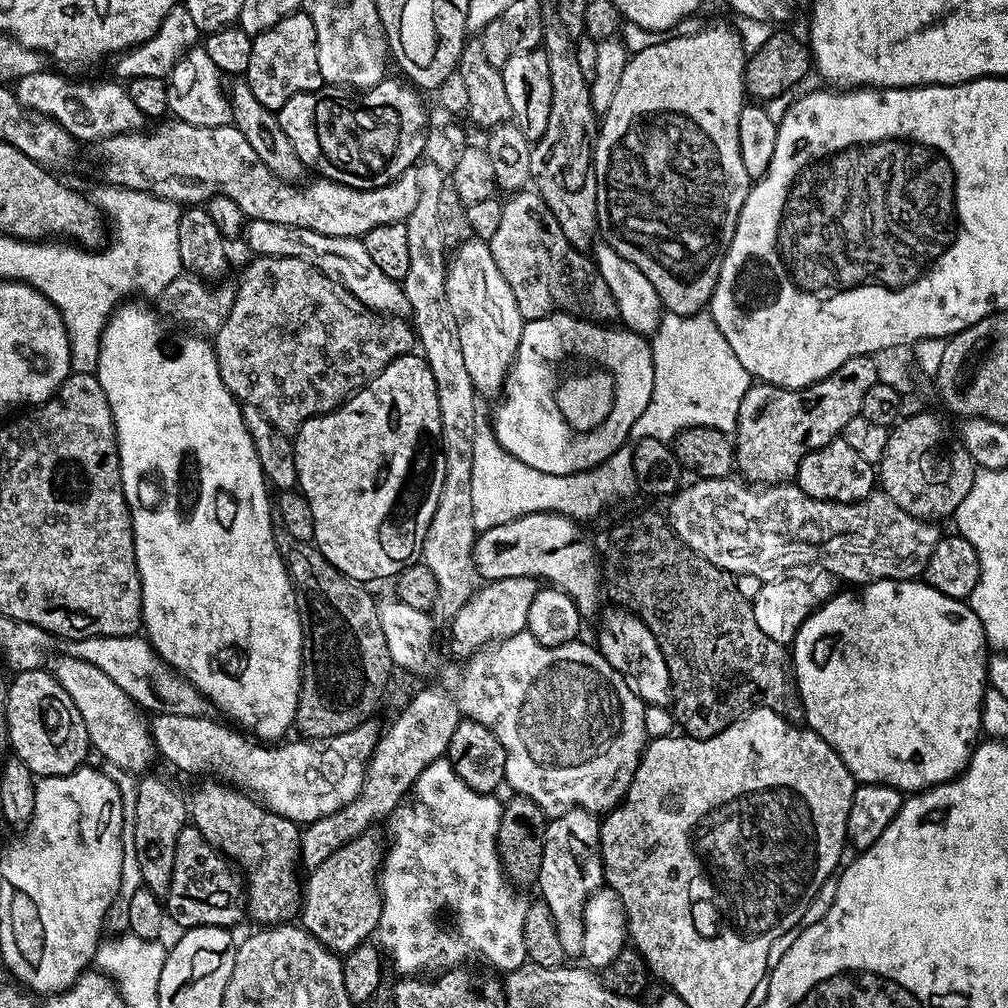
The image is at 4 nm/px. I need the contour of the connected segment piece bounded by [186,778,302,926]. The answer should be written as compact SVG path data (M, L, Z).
M215 778L201 779L201 784L187 797L188 815L191 823L210 842L219 848L238 869L246 889L246 912L253 916L260 926L275 926L297 919L302 903L302 880L296 877L300 864L301 829L294 821L280 817L264 806L257 797L237 787L229 786Z

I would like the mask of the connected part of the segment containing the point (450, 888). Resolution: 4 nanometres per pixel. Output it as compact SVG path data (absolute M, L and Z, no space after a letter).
M441 758L418 774L408 795L391 814L390 820L396 823L396 836L386 840L386 844L389 849L396 848L396 876L388 862L381 863L378 883L382 914L374 936L391 967L393 964L401 977L436 974L467 965L467 960L485 960L500 974L510 973L526 963L523 927L526 926L529 901L516 896L520 894L500 865L496 839L504 804L498 797L470 790L470 786L454 774L450 761Z

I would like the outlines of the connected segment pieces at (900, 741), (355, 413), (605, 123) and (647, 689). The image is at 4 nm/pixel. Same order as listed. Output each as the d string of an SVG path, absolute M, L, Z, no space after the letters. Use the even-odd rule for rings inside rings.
M916 578L910 580L876 580L872 584L863 585L859 590L848 591L852 592L844 592L844 590L837 591L836 595L832 596L825 604L820 605L819 608L812 611L806 620L802 622L802 626L798 630L795 640L793 640L790 645L792 670L796 678L796 689L800 692L802 706L804 707L804 724L811 728L813 732L817 732L817 734L836 751L838 758L842 758L842 762L850 770L850 774L860 784L885 784L891 788L898 789L899 792L915 794L917 792L923 792L926 788L935 788L938 784L945 784L948 780L955 780L956 777L968 767L968 761L973 755L974 749L977 747L977 745L975 746L976 735L980 736L982 732L980 725L980 709L983 706L984 691L988 684L988 660L990 657L989 653L986 651L982 622L979 621L977 614L971 609L968 602L950 598L946 594L934 590L927 582L921 582Z
M409 354L406 356L399 356L394 362L387 364L384 369L368 381L363 388L358 389L347 402L335 408L332 412L327 412L324 416L315 416L310 418L306 423L294 433L294 462L296 463L296 483L300 495L306 498L306 502L310 502L310 514L314 514L314 548L319 555L325 556L326 559L338 569L343 576L350 580L357 582L368 582L364 580L388 580L400 575L409 564L413 563L420 556L420 547L424 544L426 538L426 530L430 526L430 518L434 518L434 510L438 510L438 494L442 494L442 478L446 478L446 458L444 457L444 443L442 442L442 418L438 414L438 390L434 382L434 374L430 374L430 366L424 360L423 355Z
M712 24L704 26L700 32L689 37L670 38L648 50L629 55L626 70L622 70L622 79L618 82L618 91L614 94L614 102L610 102L610 110L602 114L598 124L598 135L594 141L594 163L596 166L596 222L603 243L609 244L626 262L634 262L646 278L650 278L650 286L658 290L661 305L668 312L679 316L694 316L711 305L714 286L718 282L720 264L724 260L724 251L734 238L734 230L738 222L738 214L742 214L742 206L748 197L750 177L746 174L746 165L742 162L742 150L738 146L738 118L746 103L744 87L744 66L746 53L743 42L735 27L729 24Z
M608 606L600 620L600 644L598 651L614 666L614 670L623 672L634 685L640 699L648 706L664 706L669 703L672 683L666 670L666 658L654 638L654 634L640 621L635 612L619 606Z

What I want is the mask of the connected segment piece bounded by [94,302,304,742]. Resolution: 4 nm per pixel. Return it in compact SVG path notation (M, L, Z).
M125 302L112 313L108 323L104 325L98 366L94 373L102 390L106 390L106 402L110 402L116 427L124 500L132 515L136 569L142 586L142 628L152 649L171 668L176 669L181 676L192 683L208 699L217 713L225 712L233 725L239 726L245 733L253 732L251 735L257 741L276 742L287 737L288 728L290 732L296 723L300 697L300 671L304 665L304 635L300 611L296 605L296 589L288 576L287 568L282 566L280 547L274 543L274 527L272 528L274 504L264 497L264 488L266 489L264 471L254 450L254 442L246 430L241 405L232 395L232 391L222 382L222 374L218 374L215 347L205 337L188 330L167 332L160 325L161 317L153 312L148 308L139 308L136 302Z

